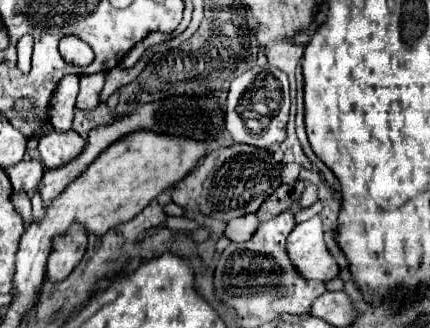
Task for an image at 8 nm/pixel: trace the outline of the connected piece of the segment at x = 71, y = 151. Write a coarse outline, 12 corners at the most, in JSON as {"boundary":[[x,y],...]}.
{"boundary":[[73,130],[39,140],[47,170],[75,160],[85,140]]}

